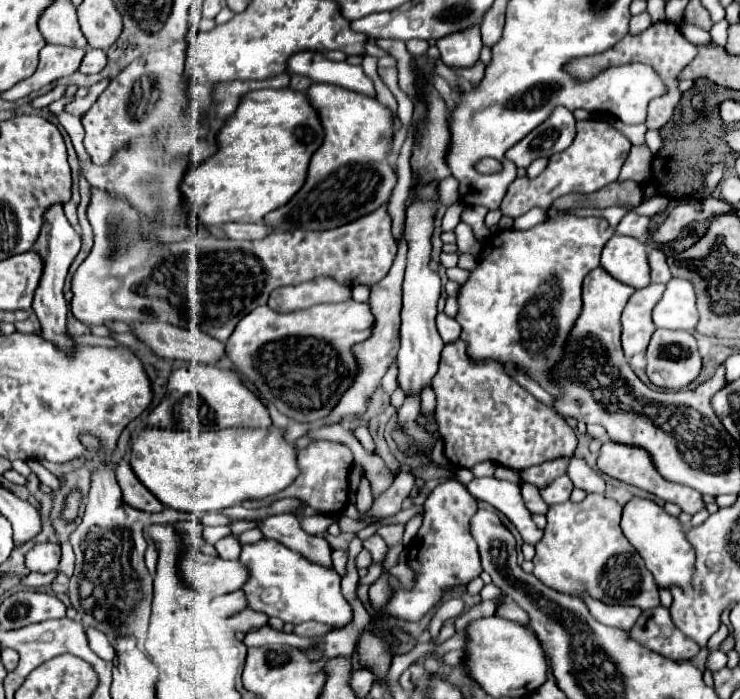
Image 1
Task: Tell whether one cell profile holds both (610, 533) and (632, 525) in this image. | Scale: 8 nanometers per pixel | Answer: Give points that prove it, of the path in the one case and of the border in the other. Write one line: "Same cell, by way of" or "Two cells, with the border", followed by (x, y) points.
Two cells, with the border (622, 505), (621, 530), (625, 538), (643, 557), (647, 570), (653, 574), (655, 582), (660, 589)

